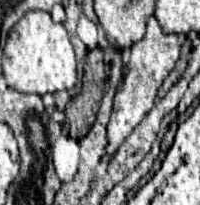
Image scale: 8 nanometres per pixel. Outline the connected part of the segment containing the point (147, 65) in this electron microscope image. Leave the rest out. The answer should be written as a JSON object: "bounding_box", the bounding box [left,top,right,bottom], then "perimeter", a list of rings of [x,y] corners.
{"bounding_box":[106,16,180,154],"perimeter":[[[152,16],[148,20],[146,36],[132,46],[132,56],[124,68],[122,86],[118,88],[118,92],[114,96],[114,110],[112,110],[112,118],[108,124],[108,146],[106,146],[108,154],[114,154],[120,148],[124,138],[140,124],[140,120],[146,116],[146,112],[154,106],[156,92],[162,86],[164,78],[174,70],[174,66],[178,62],[178,54],[180,54],[178,36],[176,34],[164,34],[160,30],[156,18]]]}

